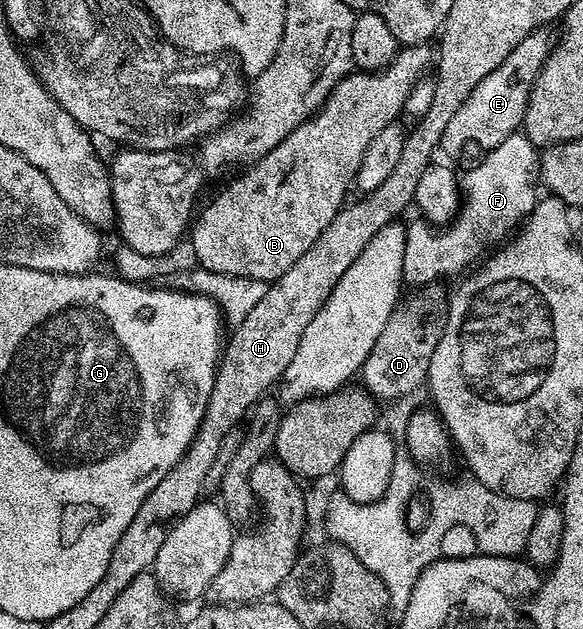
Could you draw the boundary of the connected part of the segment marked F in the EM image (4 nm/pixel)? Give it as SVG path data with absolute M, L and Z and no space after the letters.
M517 134L506 138L506 142L485 156L488 157L481 164L462 176L462 203L451 224L439 230L427 222L407 225L403 279L409 285L427 286L443 281L443 276L459 277L467 273L487 248L495 249L508 236L507 232L523 225L534 210L540 170L537 145L531 144L527 136Z

